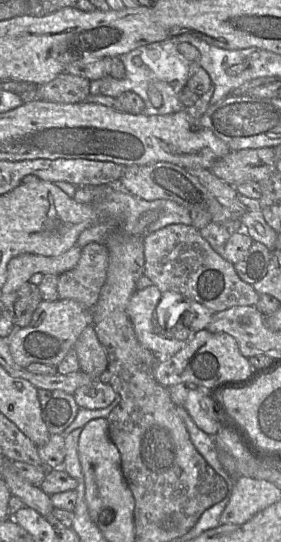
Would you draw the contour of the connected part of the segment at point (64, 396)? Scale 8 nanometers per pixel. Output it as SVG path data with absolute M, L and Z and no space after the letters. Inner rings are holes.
M38 389L38 397L49 433L62 434L80 409L74 396L61 390Z

